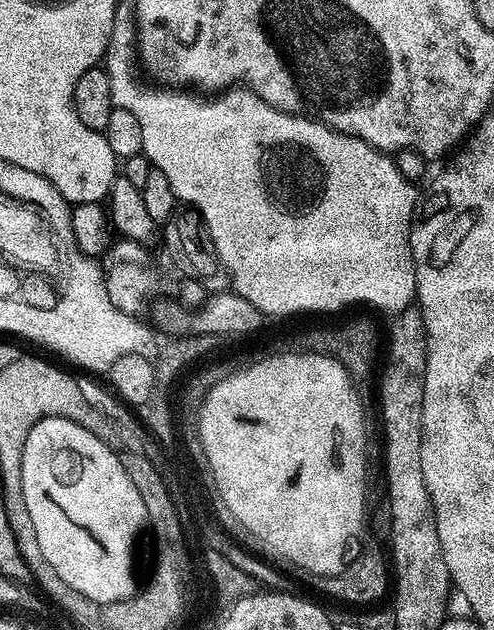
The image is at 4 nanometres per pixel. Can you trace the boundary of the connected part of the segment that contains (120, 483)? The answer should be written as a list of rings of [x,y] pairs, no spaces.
[[[55,415],[39,421],[28,433],[28,441],[24,441],[24,502],[27,503],[28,514],[36,525],[36,541],[40,541],[40,553],[44,553],[44,561],[48,561],[52,569],[56,569],[56,577],[60,577],[64,585],[70,585],[76,592],[82,593],[84,597],[99,605],[116,603],[135,596],[134,542],[137,541],[142,527],[144,531],[147,526],[146,510],[144,500],[140,498],[140,489],[132,485],[132,477],[128,477],[124,465],[120,465],[120,454],[117,450],[113,451],[114,449],[111,444],[100,441],[100,437],[88,433],[88,429]]]

